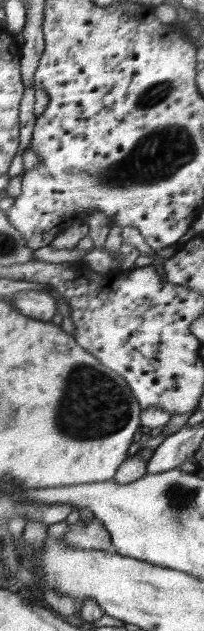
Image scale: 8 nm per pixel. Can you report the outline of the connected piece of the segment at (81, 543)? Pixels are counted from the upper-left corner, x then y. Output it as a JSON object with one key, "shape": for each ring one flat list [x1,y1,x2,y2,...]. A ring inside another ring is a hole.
{"shape":[[94,517,87,524,76,522,70,525,70,530,62,536,62,541,70,548,80,550,112,550,109,531]]}

